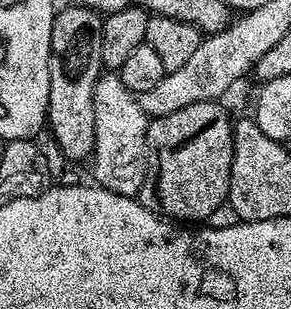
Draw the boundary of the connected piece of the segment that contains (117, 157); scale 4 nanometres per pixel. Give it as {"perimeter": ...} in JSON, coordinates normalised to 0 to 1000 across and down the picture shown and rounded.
{"perimeter":[[[381,230],[344,249],[320,294],[320,359],[326,362],[326,521],[323,595],[464,638],[512,586],[512,485],[505,479],[505,411],[512,375],[478,343],[467,304],[450,301],[416,269],[405,233]]]}

